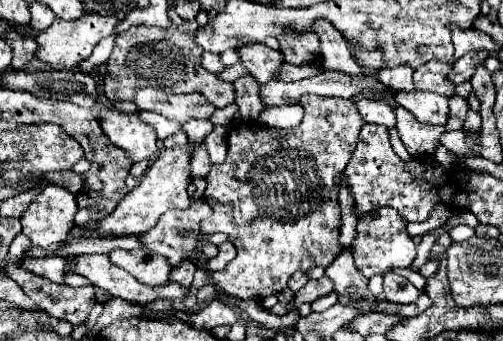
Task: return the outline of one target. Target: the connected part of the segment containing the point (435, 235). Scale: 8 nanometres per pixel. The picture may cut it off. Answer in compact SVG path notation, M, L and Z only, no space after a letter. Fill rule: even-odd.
M440 227L430 232L430 234L424 235L421 242L417 245L417 255L411 265L411 271L418 272L421 266L427 261L430 251L439 238L439 235L447 233L446 227Z

